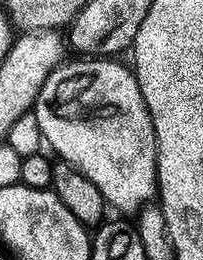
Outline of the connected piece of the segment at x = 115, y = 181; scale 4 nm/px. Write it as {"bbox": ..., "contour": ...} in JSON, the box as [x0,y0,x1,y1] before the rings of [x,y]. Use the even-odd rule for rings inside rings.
{"bbox":[33,58,157,213],"contour":[[[77,58],[79,60],[68,59],[59,65],[49,74],[49,78],[45,78],[45,82],[41,86],[41,90],[37,94],[33,105],[33,111],[37,118],[37,126],[41,126],[41,134],[45,141],[46,147],[51,147],[50,151],[62,163],[69,165],[70,168],[76,168],[81,174],[85,174],[85,178],[89,178],[89,182],[93,182],[93,186],[97,186],[97,190],[101,190],[104,201],[108,205],[111,204],[115,208],[120,208],[123,212],[134,213],[142,206],[148,203],[156,195],[157,181],[157,150],[155,149],[155,131],[153,130],[153,122],[149,110],[145,106],[145,98],[141,94],[141,86],[137,82],[134,71],[130,67],[127,68],[123,64],[118,64],[115,58]]]}

